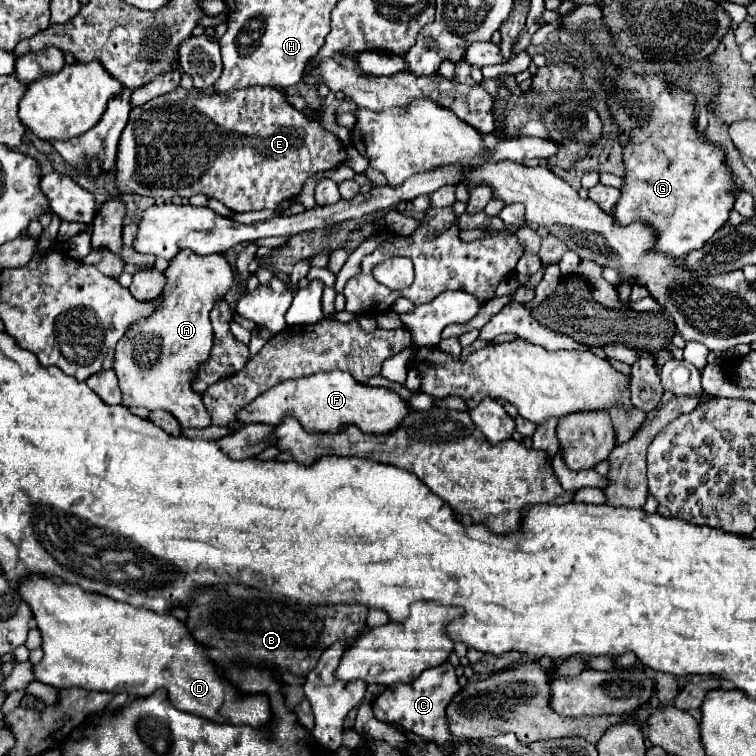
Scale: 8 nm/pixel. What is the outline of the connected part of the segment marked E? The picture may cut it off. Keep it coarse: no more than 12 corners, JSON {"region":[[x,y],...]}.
{"region":[[272,87],[130,111],[120,193],[278,209],[346,161]]}

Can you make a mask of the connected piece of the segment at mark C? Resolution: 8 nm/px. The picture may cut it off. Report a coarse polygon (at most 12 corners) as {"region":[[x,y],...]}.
{"region":[[446,661],[390,685],[372,705],[386,723],[450,747],[444,709],[460,691]]}

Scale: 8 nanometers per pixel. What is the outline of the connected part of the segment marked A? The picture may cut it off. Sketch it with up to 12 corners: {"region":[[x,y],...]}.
{"region":[[182,249],[152,315],[118,341],[124,407],[208,427],[192,389],[210,311],[238,283],[224,255]]}

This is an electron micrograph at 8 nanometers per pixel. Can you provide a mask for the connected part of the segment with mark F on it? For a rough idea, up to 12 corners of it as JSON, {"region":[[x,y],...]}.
{"region":[[332,371],[284,381],[238,413],[308,431],[386,435],[412,415],[386,387]]}

